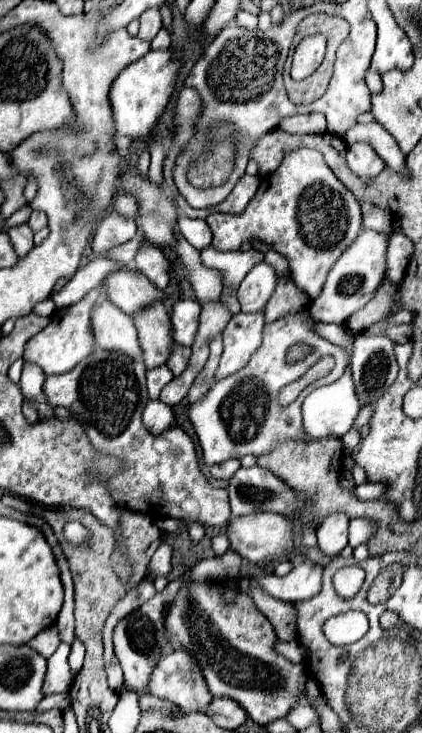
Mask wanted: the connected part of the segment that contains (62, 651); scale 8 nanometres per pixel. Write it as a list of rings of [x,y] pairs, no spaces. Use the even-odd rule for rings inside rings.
[[[61,643],[59,649],[55,651],[55,655],[47,661],[49,665],[47,665],[47,675],[45,675],[45,683],[43,683],[43,695],[69,691],[69,687],[73,683],[73,673],[67,663],[69,651],[71,651],[71,647],[67,643]]]

